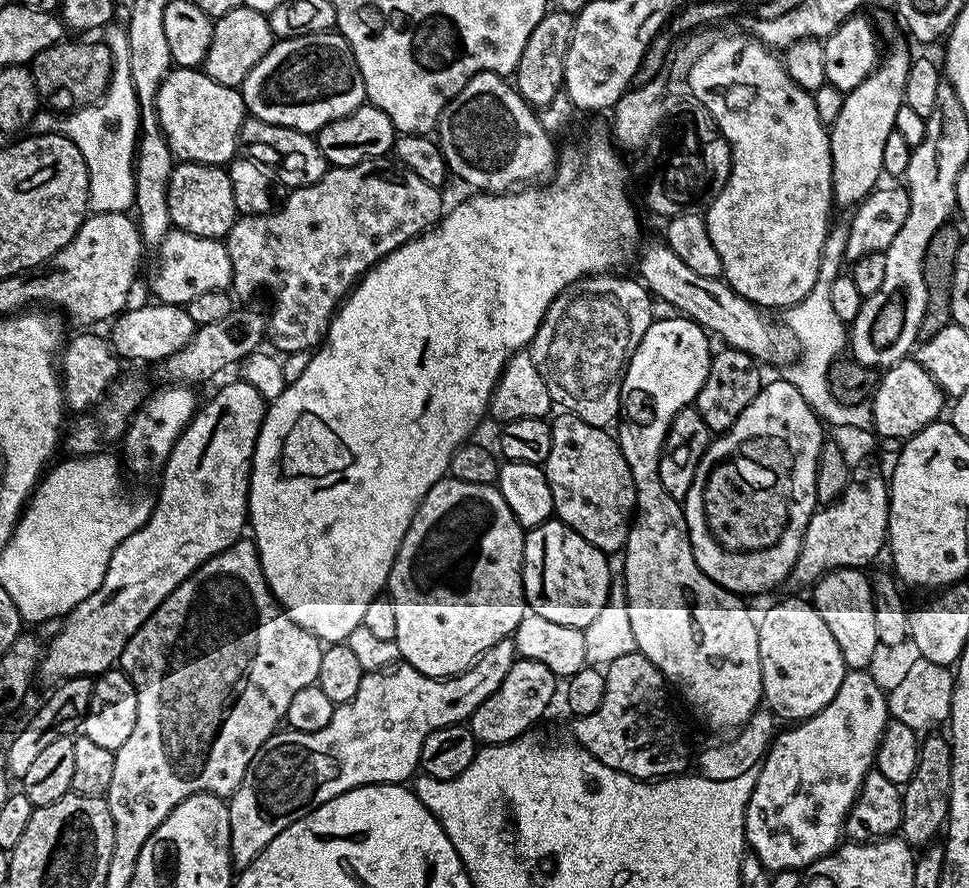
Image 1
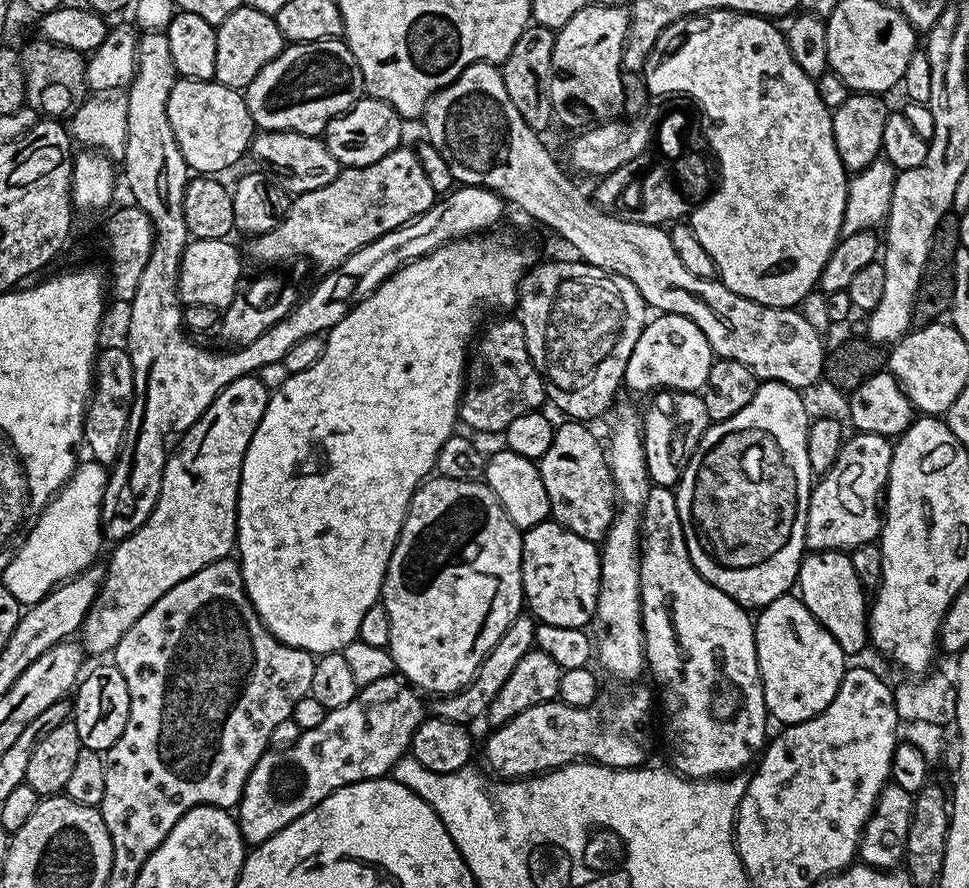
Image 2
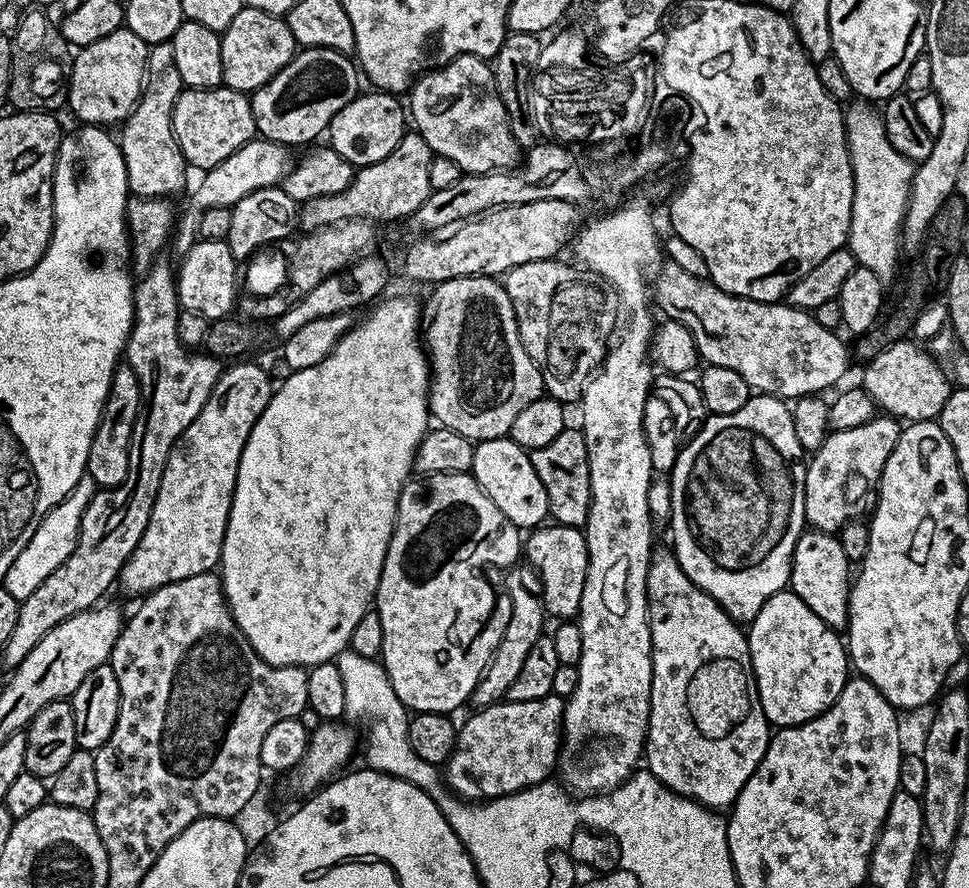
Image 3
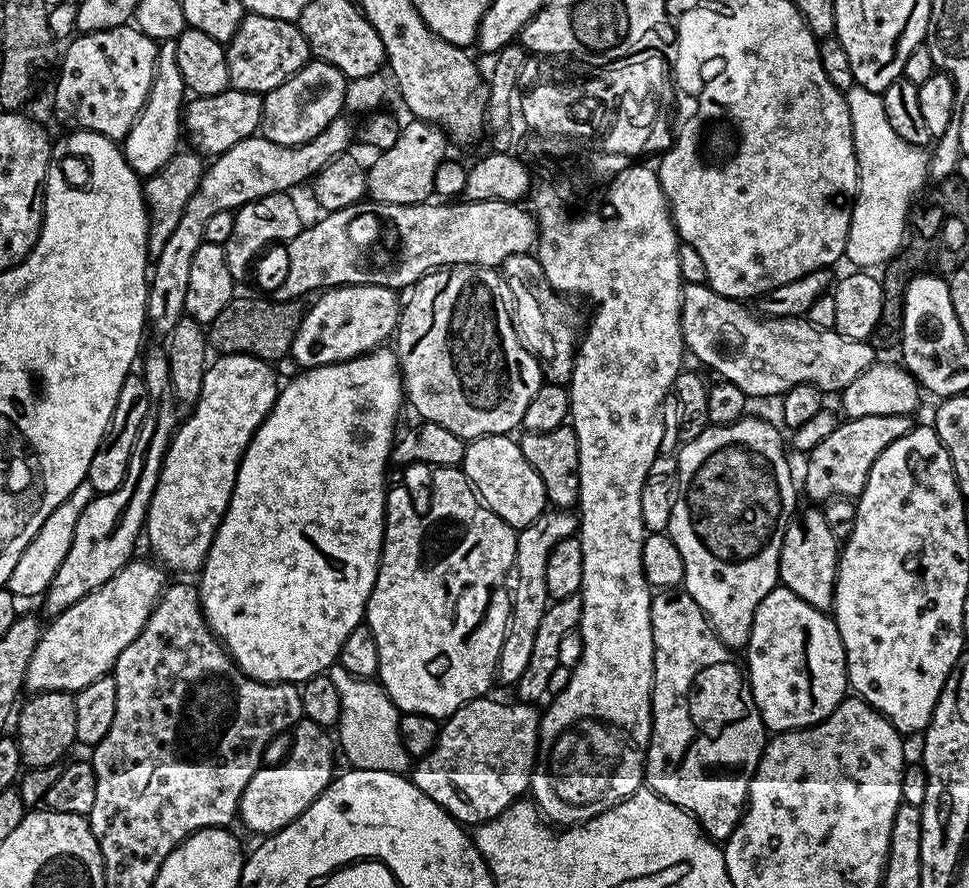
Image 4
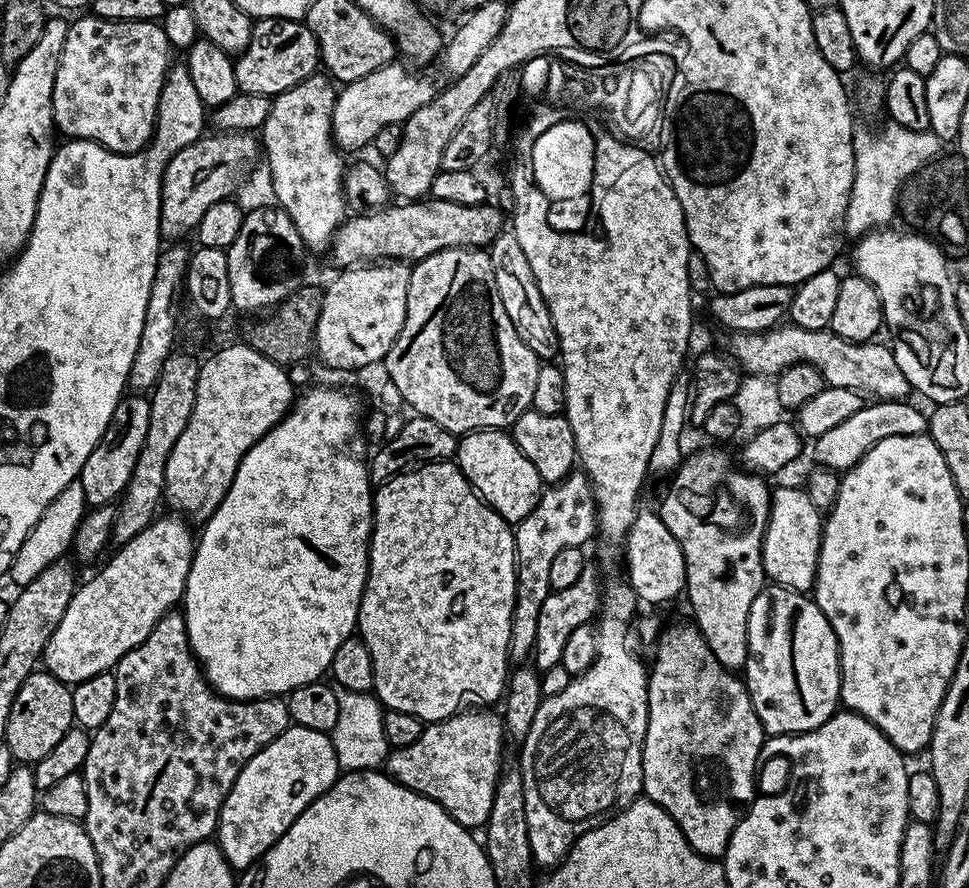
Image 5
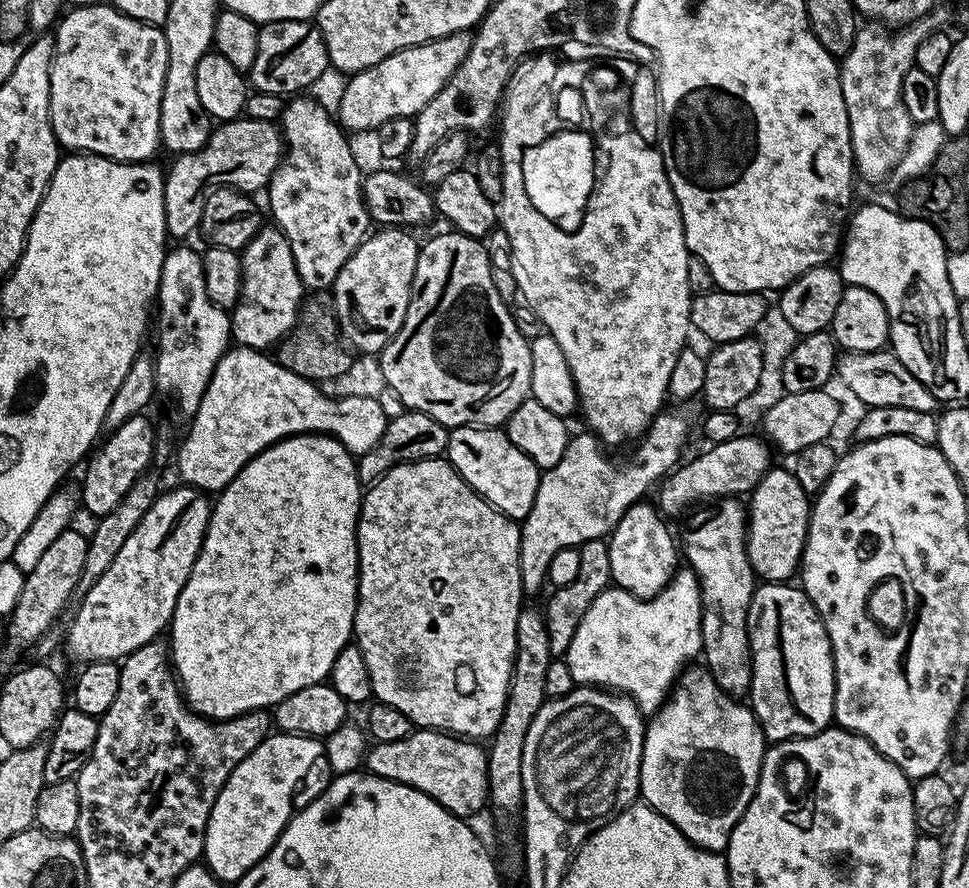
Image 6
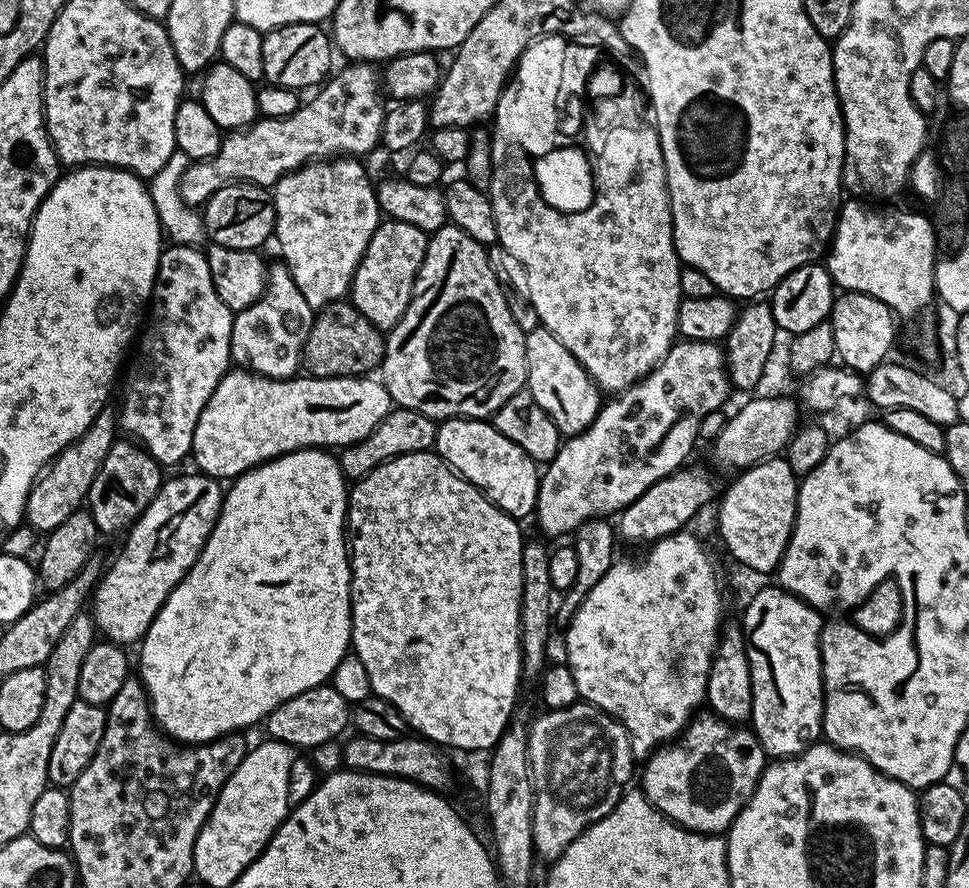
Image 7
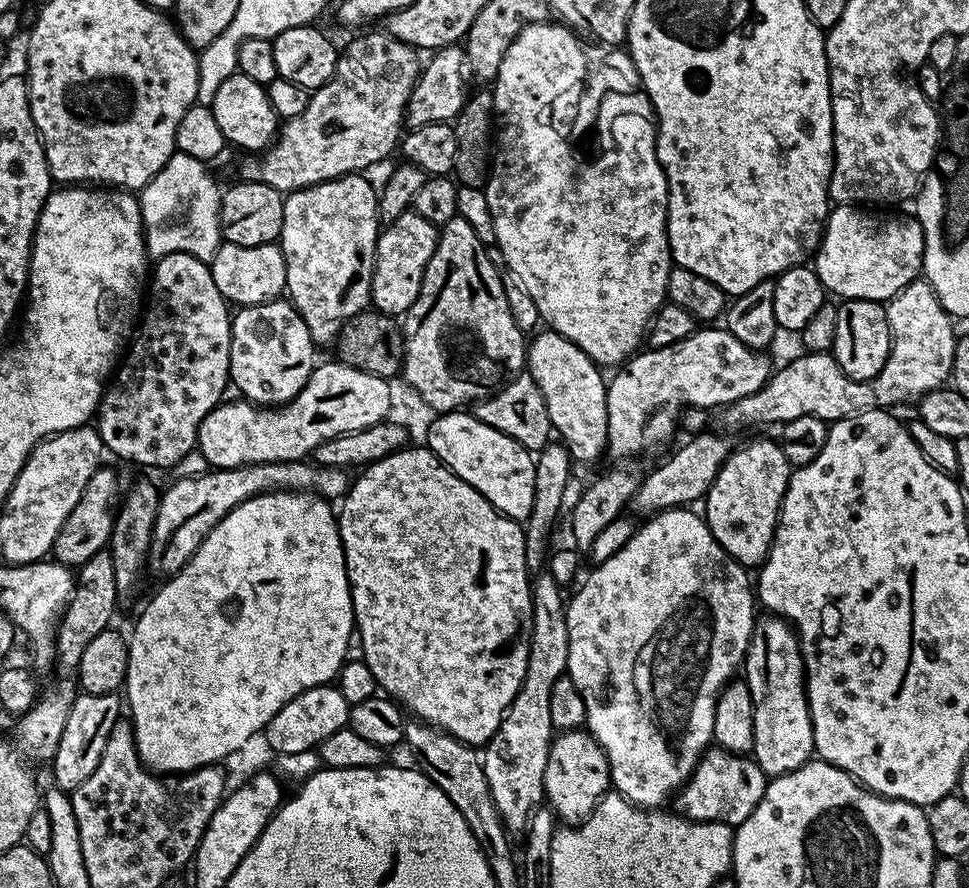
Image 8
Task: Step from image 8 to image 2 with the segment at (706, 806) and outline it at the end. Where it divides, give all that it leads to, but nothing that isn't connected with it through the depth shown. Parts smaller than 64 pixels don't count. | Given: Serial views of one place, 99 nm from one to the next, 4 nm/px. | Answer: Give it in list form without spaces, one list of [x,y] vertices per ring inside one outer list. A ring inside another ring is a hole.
[[[649,487],[648,497],[644,503],[644,513],[640,515],[640,621],[644,627],[646,668],[649,673],[652,671],[652,676],[656,679],[655,687],[661,688],[661,692],[658,692],[658,700],[659,703],[660,700],[664,703],[664,716],[668,719],[668,740],[672,743],[673,752],[671,767],[680,775],[688,777],[689,780],[707,780],[739,773],[748,763],[751,765],[757,759],[761,749],[765,747],[766,737],[769,735],[768,724],[770,725],[768,707],[764,705],[764,691],[760,685],[760,667],[756,657],[756,626],[749,609],[734,602],[730,594],[722,594],[722,590],[706,582],[706,578],[698,574],[694,562],[690,562],[690,550],[686,550],[686,538],[682,530],[682,522],[678,518],[676,494],[671,488]]]

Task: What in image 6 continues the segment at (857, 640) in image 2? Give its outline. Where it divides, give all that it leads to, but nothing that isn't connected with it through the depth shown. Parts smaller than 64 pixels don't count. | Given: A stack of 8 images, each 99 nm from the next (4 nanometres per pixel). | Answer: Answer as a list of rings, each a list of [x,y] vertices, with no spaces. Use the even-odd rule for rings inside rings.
[[[779,466],[768,469],[760,484],[752,489],[746,504],[748,561],[764,582],[788,582],[797,575],[808,537],[810,496],[798,486],[795,471]]]

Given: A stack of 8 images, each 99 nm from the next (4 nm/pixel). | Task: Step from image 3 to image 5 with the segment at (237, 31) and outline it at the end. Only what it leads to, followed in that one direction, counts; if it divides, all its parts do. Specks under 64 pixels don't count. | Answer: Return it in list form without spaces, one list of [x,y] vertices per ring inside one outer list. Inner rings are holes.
[[[266,16],[253,23],[250,46],[246,46],[246,50],[235,57],[234,63],[236,86],[240,92],[271,98],[298,86],[298,82],[313,75],[320,64],[320,51],[307,23]]]

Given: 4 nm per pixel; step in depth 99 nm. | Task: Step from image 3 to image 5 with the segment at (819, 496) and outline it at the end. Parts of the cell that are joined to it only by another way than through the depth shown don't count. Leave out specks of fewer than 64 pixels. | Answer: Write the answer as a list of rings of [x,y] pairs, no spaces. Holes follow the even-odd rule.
[[[876,400],[860,407],[858,414],[850,414],[846,422],[838,422],[834,430],[815,437],[816,461],[822,468],[834,468],[843,474],[854,467],[882,438],[891,436],[923,436],[928,430],[928,416],[903,400]]]

